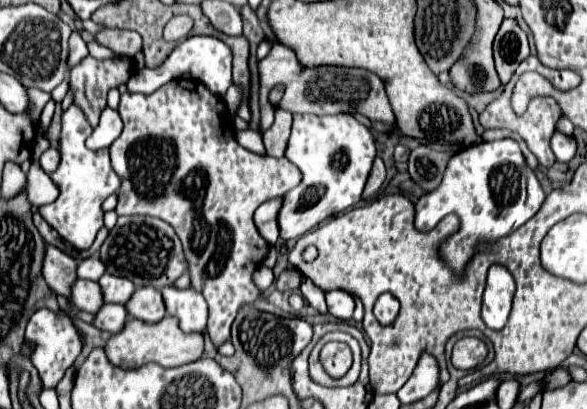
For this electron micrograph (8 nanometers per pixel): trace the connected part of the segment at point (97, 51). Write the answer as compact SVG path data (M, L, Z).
M91 41L87 43L87 48L89 54L96 59L112 59L114 55L114 53L110 49L101 46L96 41Z

